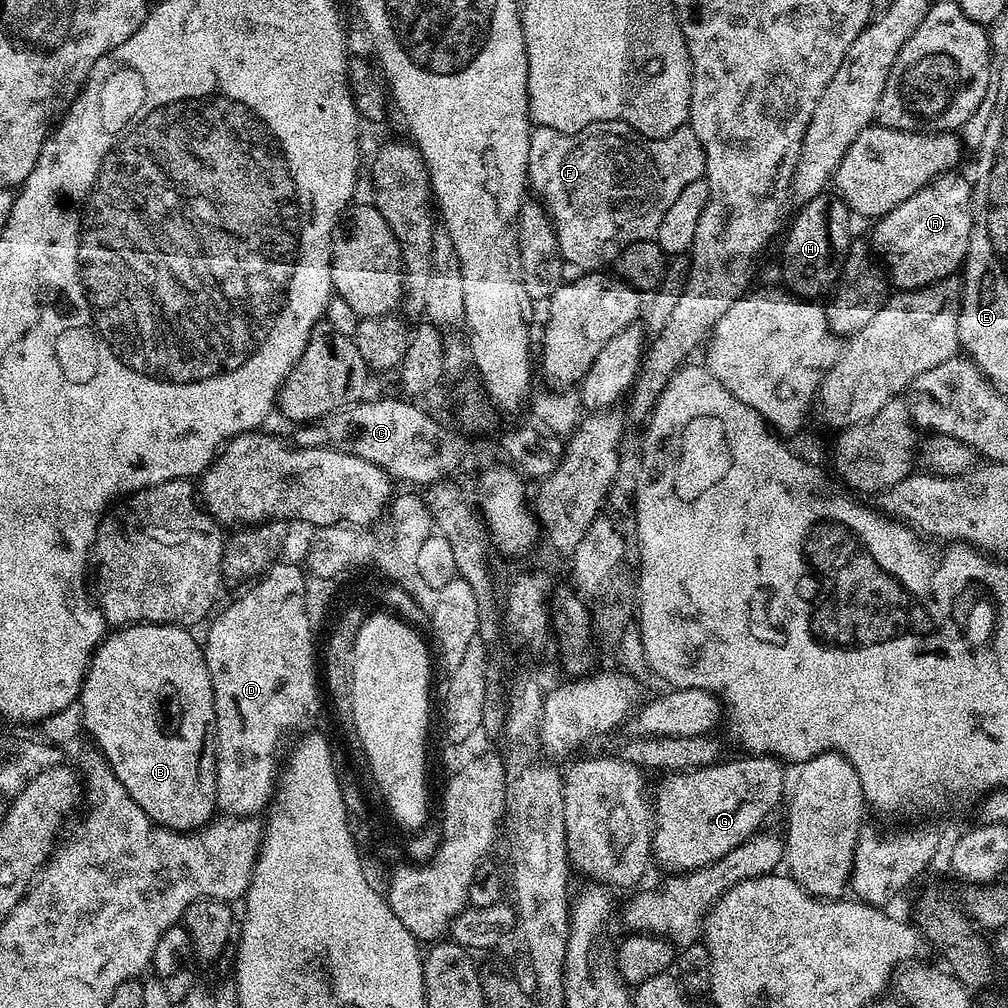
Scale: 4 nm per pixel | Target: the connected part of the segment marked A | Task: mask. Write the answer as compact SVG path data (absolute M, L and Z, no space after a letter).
M956 175L937 176L925 188L920 188L918 194L906 198L902 206L875 221L870 244L886 269L887 279L893 285L896 283L897 289L925 288L963 269L970 246L974 184L969 177L967 180Z

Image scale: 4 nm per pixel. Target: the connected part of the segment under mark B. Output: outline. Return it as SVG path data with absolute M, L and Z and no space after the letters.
M129 624L121 627L119 630L113 631L113 634L105 635L101 640L100 645L92 653L92 661L88 664L88 672L84 675L84 685L80 688L79 704L82 710L82 724L83 731L92 735L92 740L95 747L98 749L101 756L103 756L105 762L110 766L110 770L114 770L114 774L118 778L118 782L122 786L126 786L126 790L130 794L130 798L134 798L134 802L138 802L138 806L142 806L142 810L148 817L155 822L155 824L161 824L164 828L172 828L175 832L191 832L198 828L203 828L205 824L209 823L213 819L214 813L217 811L216 806L216 719L214 718L214 690L212 689L212 683L210 682L210 670L206 666L206 658L204 657L204 649L199 639L195 640L191 636L187 627L179 624Z

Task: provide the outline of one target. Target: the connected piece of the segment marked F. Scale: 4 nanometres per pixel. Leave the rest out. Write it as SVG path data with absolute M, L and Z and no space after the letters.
M611 120L610 122L594 122L586 126L586 130L581 132L559 132L550 130L550 126L533 127L530 134L530 162L528 163L528 183L531 191L536 191L544 208L547 209L548 218L552 221L552 226L556 232L557 246L559 253L565 261L576 270L600 270L605 266L611 265L615 257L624 251L626 246L630 246L639 240L651 240L658 230L658 222L662 222L662 217L666 215L666 209L678 198L678 193L682 191L682 186L690 186L690 182L701 179L704 174L704 151L698 142L698 138L692 132L692 129L685 126L674 130L666 138L652 140L649 136L640 136L632 127L621 120Z

